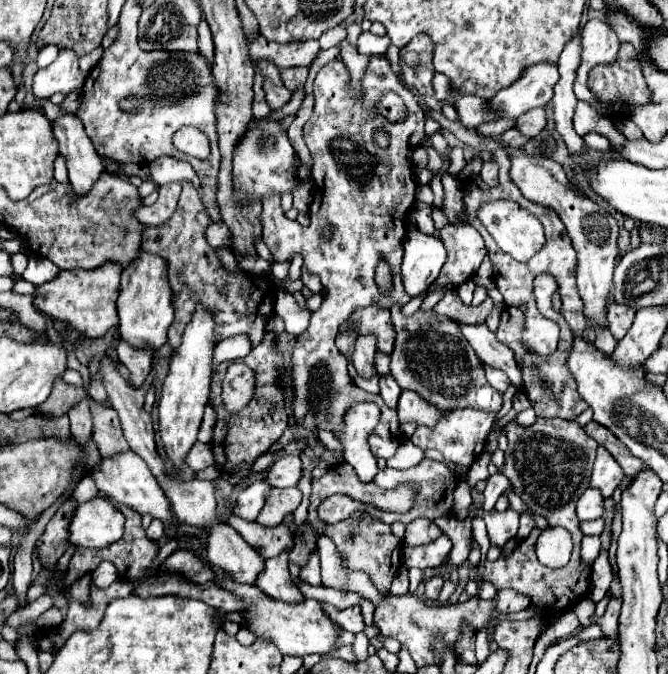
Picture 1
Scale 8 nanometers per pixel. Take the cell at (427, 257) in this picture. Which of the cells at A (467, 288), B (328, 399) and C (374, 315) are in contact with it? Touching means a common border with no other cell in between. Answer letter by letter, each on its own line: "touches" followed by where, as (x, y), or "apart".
A: apart
B: touches (400, 265)
C: apart

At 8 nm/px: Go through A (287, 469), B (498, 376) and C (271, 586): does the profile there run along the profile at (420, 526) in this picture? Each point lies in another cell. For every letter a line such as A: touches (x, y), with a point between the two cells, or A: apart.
A: apart
B: apart
C: apart

